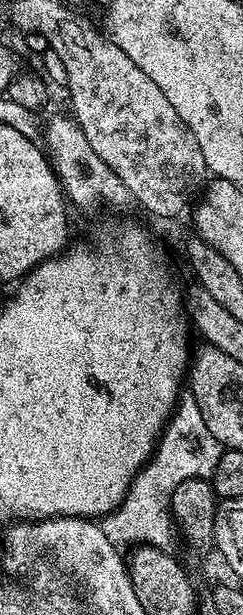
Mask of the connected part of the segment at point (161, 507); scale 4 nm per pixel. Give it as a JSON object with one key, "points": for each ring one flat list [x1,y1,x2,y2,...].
{"points":[[189,395,179,396,178,404,175,405,170,420,166,422,153,457,138,470,121,505,101,518,104,535,108,535,111,543,122,551,139,545,169,550,172,521,169,508,172,491,188,479,213,478,216,463,220,463,223,451,224,446,216,439,216,435,208,431,208,423,204,423,204,415,200,415,196,399]]}

